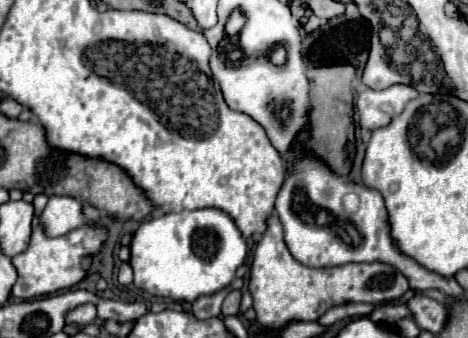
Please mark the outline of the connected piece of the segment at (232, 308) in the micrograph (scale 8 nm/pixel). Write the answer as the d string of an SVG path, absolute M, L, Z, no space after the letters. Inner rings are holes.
M238 289L230 291L228 297L224 299L222 313L224 313L224 315L238 315L238 313L240 313L240 299L242 299L242 293L240 293Z

